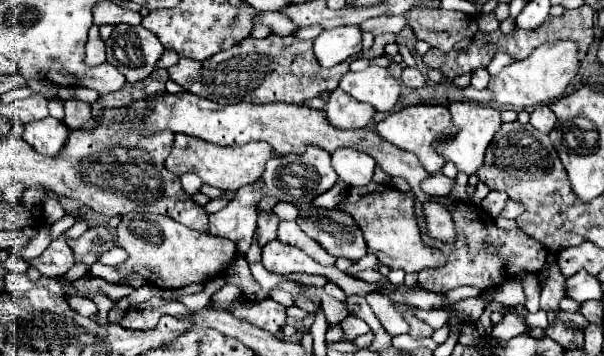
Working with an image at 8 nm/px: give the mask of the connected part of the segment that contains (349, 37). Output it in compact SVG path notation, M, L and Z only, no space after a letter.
M355 25L323 31L313 39L313 51L319 65L333 67L361 51L361 31Z

